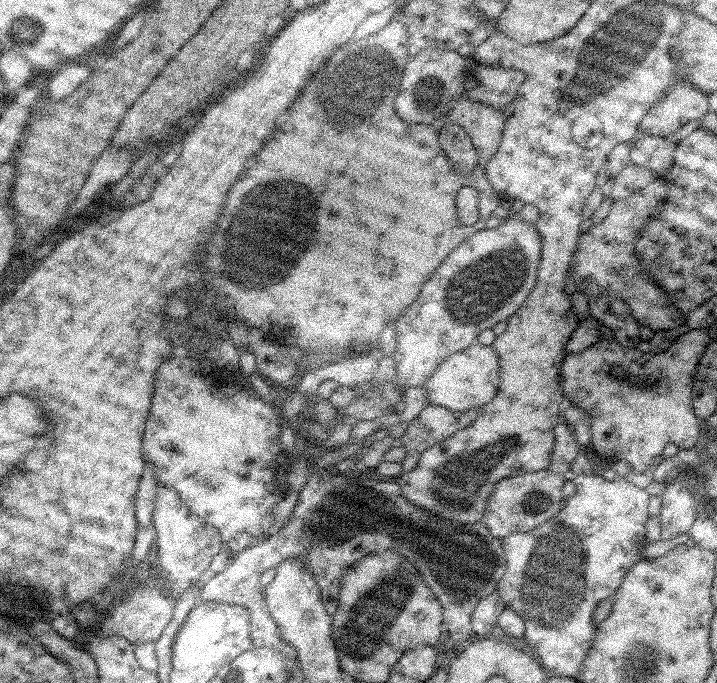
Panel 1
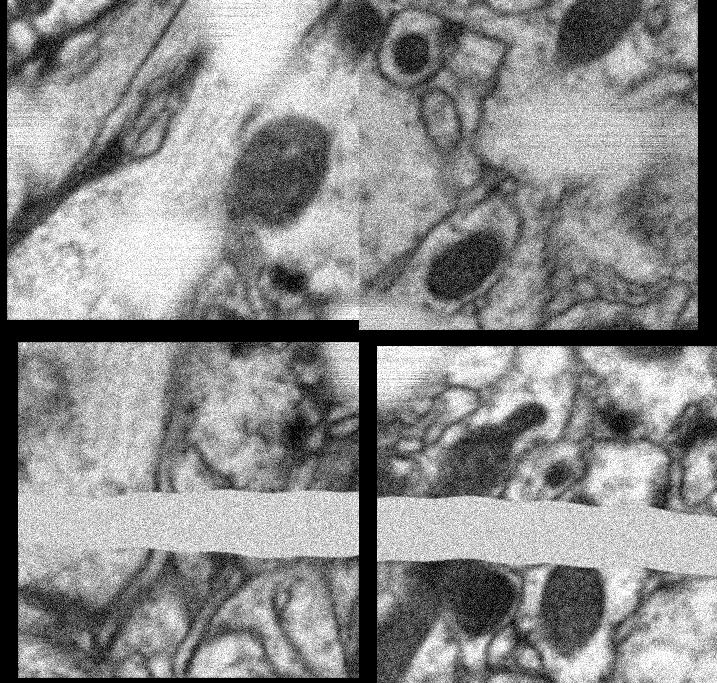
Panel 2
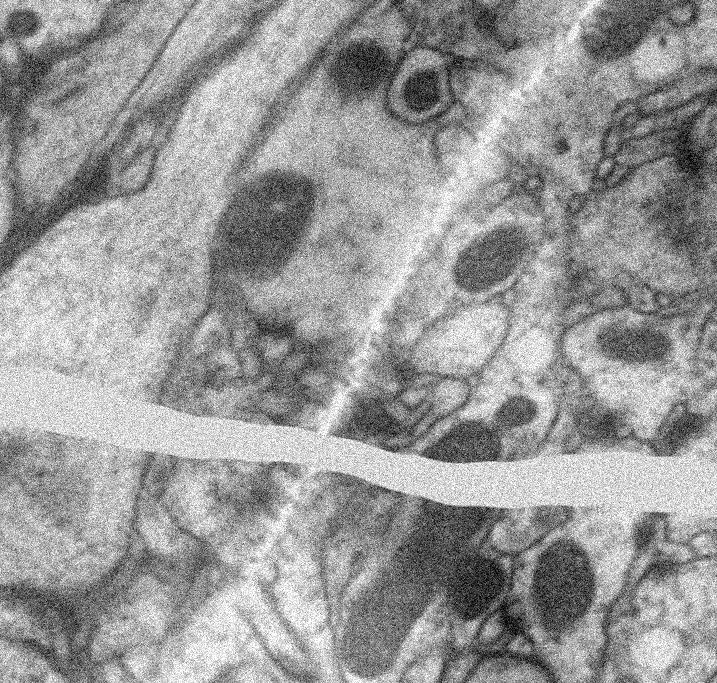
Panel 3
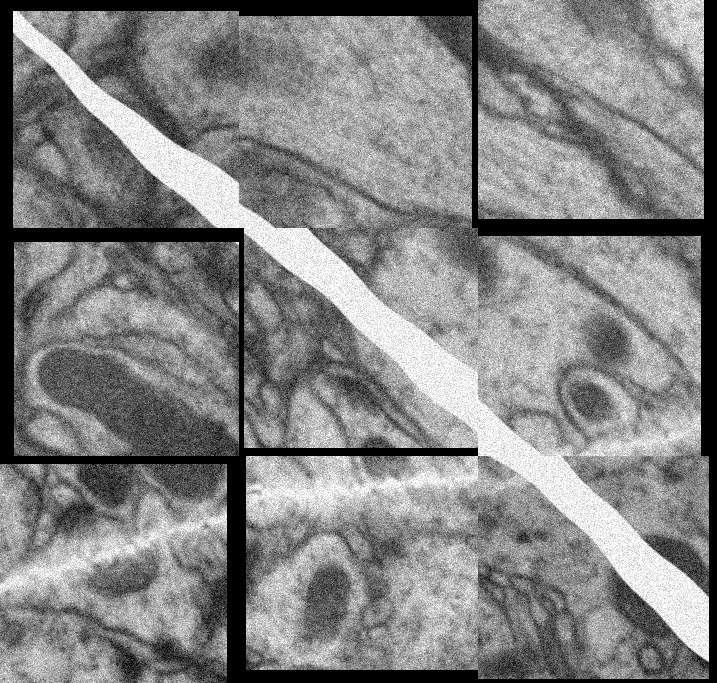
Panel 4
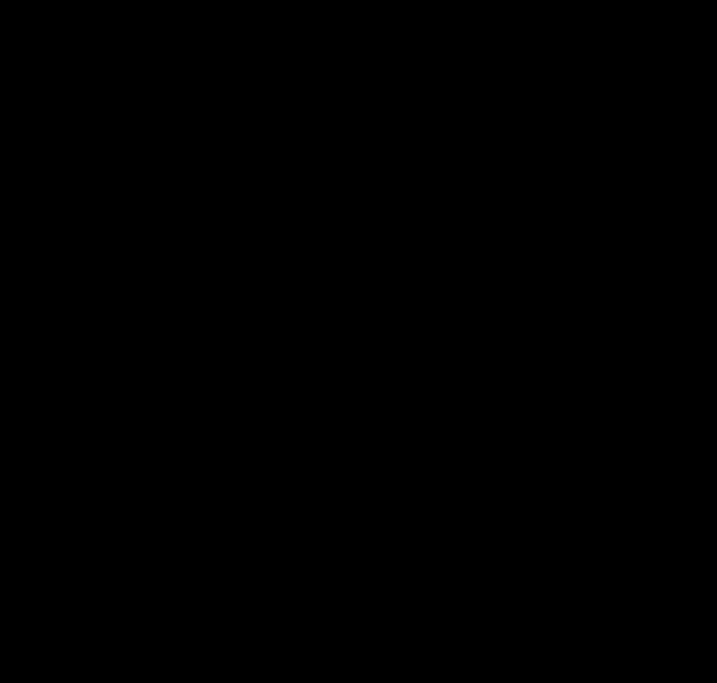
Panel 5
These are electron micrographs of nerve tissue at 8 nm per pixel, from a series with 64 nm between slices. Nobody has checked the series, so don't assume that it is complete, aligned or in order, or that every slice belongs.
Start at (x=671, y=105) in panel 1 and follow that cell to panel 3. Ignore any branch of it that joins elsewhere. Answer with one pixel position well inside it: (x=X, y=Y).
(x=700, y=84)

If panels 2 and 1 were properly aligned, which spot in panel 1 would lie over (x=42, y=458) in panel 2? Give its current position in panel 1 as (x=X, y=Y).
(x=22, y=493)

